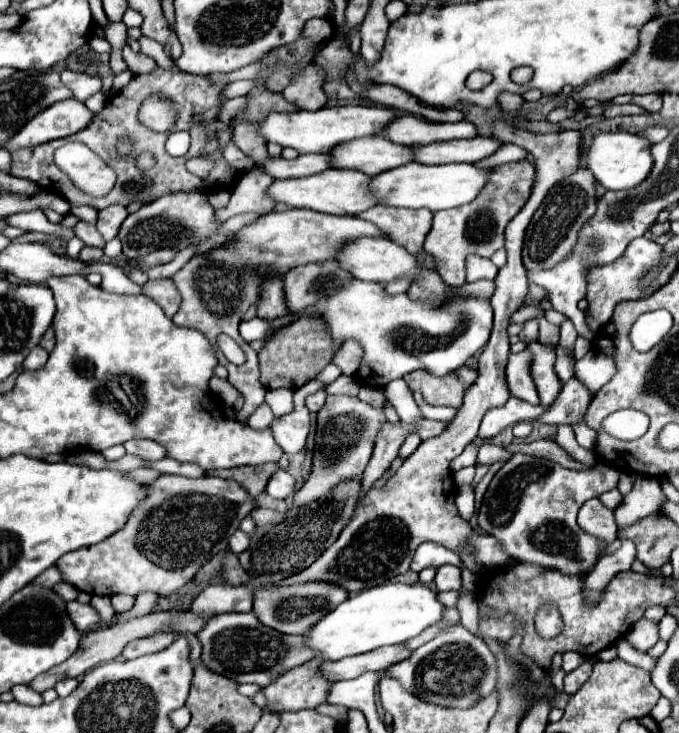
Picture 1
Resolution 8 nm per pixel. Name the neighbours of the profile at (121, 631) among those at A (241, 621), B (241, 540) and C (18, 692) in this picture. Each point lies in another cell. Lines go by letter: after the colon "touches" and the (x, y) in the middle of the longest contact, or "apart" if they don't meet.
A: touches (202, 627)
B: apart
C: touches (34, 690)

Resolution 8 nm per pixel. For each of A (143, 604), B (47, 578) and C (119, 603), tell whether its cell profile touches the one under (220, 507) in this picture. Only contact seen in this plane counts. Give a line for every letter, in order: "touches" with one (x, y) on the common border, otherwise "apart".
A: touches (149, 591)
B: touches (59, 572)
C: touches (123, 593)

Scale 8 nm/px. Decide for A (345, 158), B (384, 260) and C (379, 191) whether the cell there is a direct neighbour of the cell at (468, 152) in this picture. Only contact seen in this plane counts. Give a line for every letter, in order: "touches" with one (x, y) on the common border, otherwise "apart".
A: touches (412, 153)
B: apart
C: touches (442, 163)

